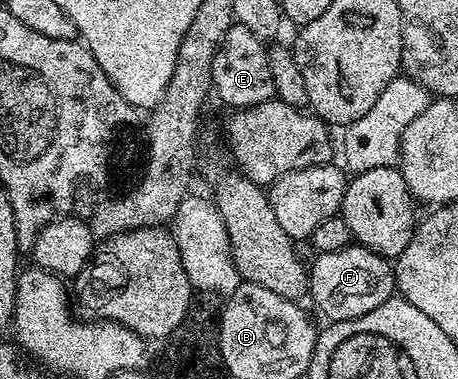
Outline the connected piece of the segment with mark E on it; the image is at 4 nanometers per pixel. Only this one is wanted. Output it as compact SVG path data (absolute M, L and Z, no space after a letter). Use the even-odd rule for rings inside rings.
M234 22L227 30L213 63L213 92L229 110L259 106L259 102L274 99L273 75L266 41L257 37L247 26Z

